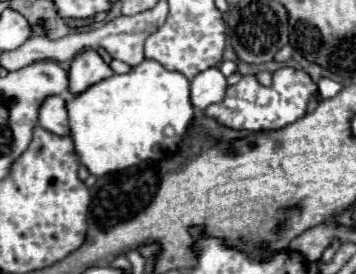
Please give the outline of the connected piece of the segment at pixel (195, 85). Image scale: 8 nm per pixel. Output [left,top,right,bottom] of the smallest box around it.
[190,67,226,111]

